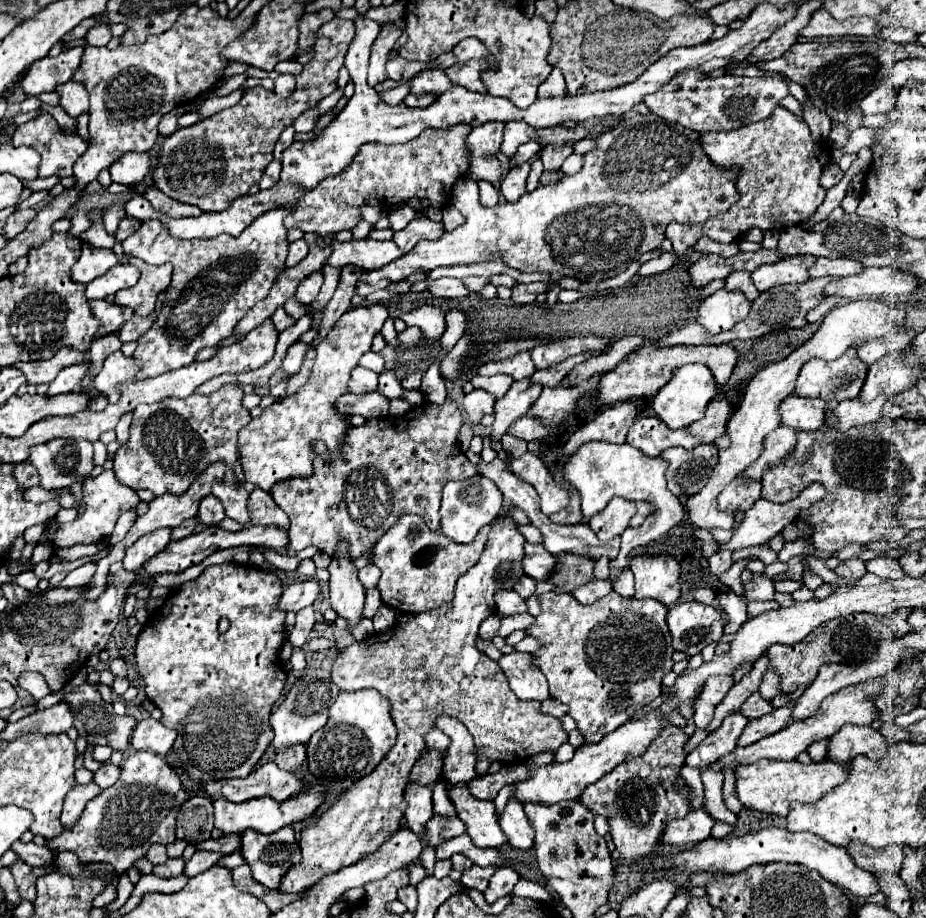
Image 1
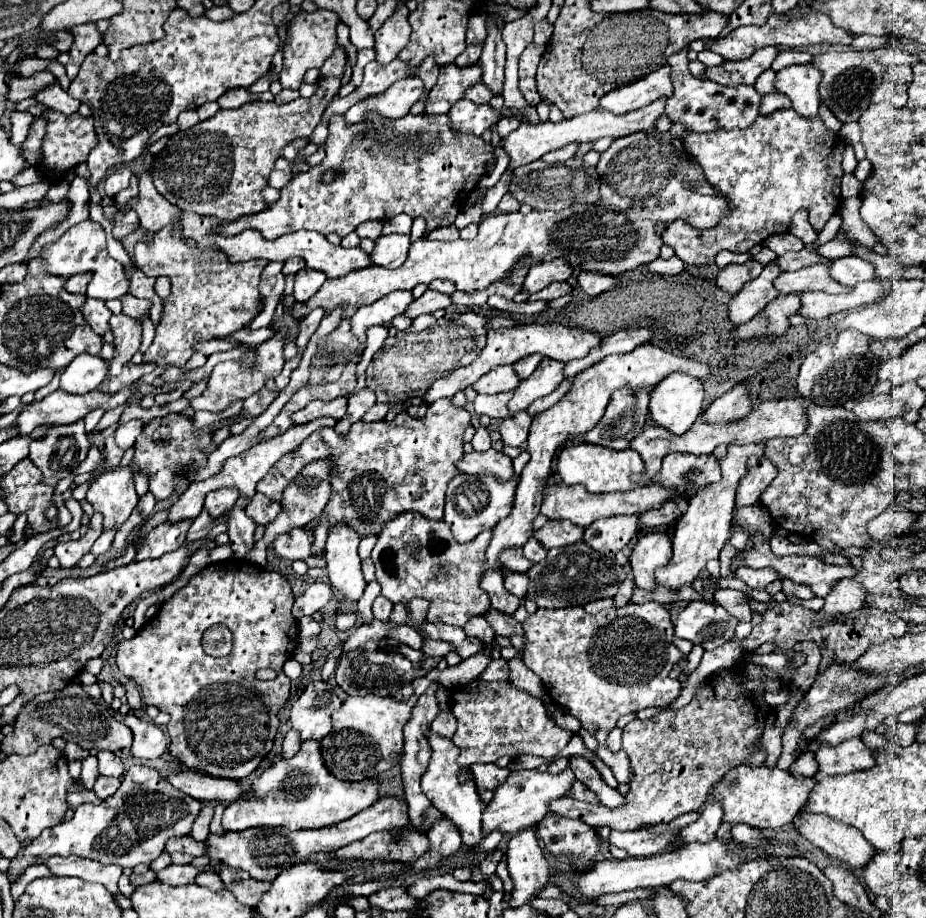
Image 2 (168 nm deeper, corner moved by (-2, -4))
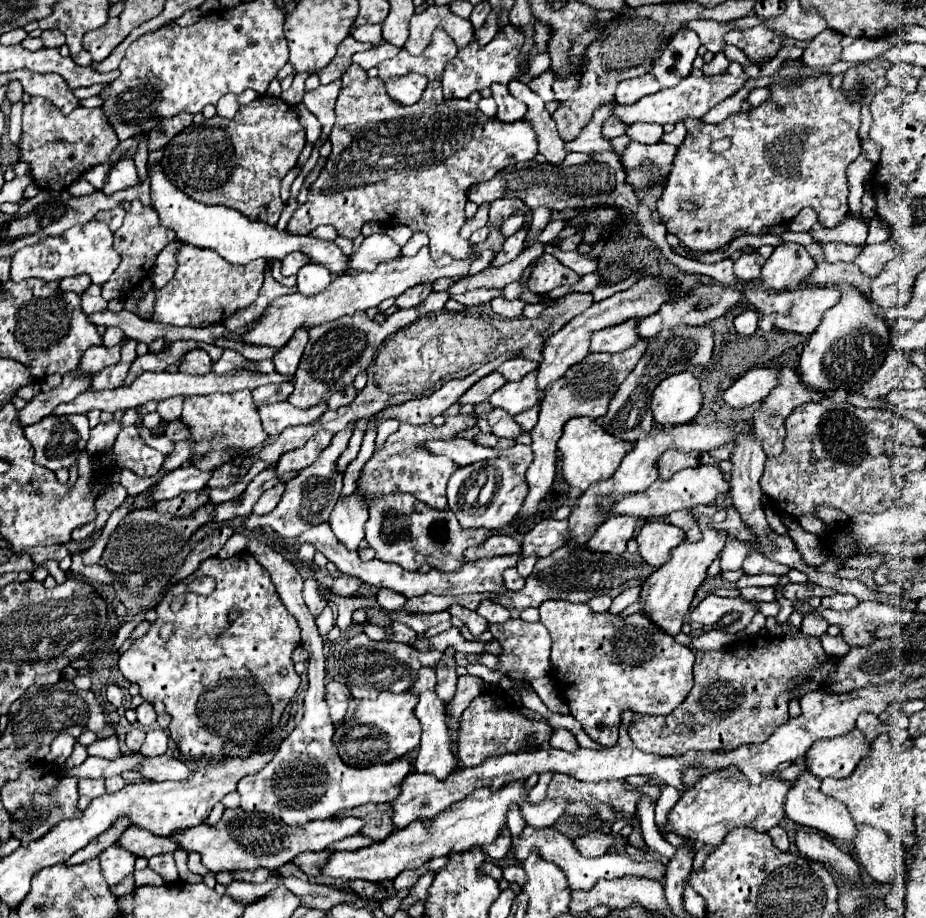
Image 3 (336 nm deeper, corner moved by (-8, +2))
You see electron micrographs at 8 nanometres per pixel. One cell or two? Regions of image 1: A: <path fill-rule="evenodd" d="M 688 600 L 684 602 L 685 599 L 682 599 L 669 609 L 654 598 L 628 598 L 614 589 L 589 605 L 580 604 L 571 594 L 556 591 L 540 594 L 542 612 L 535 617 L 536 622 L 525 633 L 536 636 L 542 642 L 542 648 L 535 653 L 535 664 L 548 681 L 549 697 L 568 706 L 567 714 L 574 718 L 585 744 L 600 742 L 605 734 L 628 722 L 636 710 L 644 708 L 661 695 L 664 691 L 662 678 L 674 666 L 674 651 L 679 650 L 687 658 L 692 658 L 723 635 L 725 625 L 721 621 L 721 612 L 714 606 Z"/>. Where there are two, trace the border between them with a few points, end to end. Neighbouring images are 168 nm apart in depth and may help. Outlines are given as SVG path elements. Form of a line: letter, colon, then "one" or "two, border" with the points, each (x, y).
A: two, border (668, 608), (665, 622), (674, 650)

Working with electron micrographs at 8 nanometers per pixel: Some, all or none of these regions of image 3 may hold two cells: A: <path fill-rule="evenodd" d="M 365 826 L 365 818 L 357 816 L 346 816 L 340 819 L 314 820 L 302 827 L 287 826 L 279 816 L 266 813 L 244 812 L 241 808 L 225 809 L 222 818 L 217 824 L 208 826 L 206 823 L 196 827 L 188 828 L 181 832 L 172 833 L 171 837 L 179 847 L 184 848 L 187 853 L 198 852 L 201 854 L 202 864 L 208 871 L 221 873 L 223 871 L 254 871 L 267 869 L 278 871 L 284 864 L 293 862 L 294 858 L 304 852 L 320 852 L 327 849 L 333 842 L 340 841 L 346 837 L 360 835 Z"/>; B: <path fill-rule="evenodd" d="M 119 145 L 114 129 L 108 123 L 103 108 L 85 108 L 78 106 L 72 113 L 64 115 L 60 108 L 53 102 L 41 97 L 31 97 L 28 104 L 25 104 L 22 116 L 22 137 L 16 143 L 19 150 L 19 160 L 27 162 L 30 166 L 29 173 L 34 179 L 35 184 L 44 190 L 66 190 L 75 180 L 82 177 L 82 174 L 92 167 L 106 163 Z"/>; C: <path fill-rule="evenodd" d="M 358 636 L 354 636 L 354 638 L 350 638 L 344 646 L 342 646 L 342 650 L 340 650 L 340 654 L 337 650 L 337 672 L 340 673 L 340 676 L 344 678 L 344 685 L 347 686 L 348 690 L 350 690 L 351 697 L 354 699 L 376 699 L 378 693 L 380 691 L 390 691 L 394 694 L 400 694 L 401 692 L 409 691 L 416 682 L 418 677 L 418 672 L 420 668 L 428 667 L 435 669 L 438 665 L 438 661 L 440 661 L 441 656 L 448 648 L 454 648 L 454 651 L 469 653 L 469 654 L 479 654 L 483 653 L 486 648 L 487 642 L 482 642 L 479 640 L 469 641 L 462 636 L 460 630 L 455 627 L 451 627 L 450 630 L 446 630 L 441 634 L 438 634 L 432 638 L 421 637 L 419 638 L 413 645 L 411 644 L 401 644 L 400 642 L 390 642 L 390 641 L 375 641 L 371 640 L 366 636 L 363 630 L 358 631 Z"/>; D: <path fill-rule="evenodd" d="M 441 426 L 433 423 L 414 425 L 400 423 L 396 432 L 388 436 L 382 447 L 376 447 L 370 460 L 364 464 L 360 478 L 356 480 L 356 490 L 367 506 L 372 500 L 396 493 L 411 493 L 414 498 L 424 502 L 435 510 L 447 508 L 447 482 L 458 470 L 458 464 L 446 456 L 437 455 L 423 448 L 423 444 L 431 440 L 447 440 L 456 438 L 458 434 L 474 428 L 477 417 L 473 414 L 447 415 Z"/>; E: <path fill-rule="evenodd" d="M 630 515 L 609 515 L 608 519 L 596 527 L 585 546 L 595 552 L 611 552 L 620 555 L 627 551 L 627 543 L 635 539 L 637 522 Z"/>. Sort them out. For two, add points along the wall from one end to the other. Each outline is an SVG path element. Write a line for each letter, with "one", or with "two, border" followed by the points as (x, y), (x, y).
A: one
B: one
C: two, border (413, 644), (421, 650), (435, 648), (442, 653)
D: one
E: one

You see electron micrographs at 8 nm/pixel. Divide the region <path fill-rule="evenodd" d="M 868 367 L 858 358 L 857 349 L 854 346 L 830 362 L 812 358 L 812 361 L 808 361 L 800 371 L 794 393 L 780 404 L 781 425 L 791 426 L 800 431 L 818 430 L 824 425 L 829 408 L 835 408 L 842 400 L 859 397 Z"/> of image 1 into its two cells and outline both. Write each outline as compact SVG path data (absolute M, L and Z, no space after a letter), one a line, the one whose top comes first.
M854 346L830 362L812 358L812 361L808 361L798 375L794 394L801 397L820 398L827 401L830 408L835 408L842 400L859 397L860 389L868 373L868 367L865 362L858 358L857 349Z
M795 396L780 404L781 425L800 431L816 431L824 425L830 404L820 398Z

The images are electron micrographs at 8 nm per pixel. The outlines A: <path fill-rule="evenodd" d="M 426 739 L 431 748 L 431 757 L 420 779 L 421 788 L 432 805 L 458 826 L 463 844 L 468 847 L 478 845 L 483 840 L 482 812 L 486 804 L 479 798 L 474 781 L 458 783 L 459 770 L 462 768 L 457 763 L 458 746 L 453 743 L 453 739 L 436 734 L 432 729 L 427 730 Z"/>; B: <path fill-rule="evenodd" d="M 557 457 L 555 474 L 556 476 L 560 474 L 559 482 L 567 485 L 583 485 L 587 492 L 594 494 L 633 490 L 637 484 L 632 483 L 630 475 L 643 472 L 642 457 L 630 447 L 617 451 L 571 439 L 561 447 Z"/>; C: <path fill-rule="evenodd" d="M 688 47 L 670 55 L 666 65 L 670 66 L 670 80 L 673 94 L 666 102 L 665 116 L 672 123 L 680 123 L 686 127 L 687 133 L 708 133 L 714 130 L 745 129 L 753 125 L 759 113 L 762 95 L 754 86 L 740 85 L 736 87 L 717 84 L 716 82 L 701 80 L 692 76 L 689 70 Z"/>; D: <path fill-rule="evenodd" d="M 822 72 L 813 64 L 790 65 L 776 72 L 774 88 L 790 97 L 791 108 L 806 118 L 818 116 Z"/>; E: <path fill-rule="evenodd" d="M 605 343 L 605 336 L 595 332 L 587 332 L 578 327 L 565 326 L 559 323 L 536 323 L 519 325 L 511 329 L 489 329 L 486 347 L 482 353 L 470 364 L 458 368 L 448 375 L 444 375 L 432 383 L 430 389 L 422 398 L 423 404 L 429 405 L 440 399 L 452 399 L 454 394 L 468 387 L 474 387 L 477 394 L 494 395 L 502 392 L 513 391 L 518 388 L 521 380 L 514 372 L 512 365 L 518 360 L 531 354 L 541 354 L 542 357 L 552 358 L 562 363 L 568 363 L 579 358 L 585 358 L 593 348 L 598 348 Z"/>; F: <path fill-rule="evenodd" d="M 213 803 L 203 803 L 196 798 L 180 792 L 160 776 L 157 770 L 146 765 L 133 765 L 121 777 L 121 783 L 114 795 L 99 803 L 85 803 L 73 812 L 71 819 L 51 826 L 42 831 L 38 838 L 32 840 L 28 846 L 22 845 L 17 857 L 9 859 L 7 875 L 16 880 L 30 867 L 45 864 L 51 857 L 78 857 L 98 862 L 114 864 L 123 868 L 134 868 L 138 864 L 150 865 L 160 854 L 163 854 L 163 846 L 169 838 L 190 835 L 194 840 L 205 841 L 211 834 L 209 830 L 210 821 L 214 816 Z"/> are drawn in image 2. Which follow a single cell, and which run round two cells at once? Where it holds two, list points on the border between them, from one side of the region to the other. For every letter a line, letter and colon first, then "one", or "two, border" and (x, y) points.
A: one
B: one
C: one
D: one
E: two, border (511, 365), (504, 364), (491, 369), (484, 373), (473, 386)
F: two, border (203, 803), (191, 826), (190, 834)

